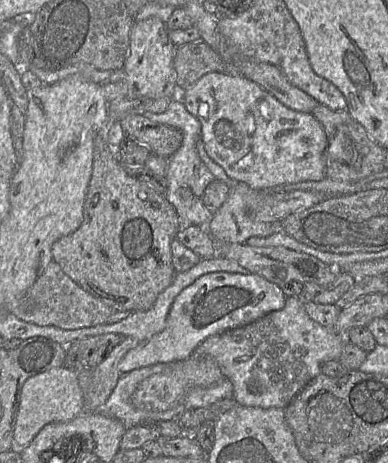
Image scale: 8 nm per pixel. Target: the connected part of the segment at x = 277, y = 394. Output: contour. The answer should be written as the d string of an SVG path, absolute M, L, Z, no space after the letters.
M291 296L287 297L281 310L207 338L196 348L196 354L206 354L216 360L224 377L232 382L233 399L239 405L265 409L286 408L304 387L322 373L321 366L324 362L339 360L345 342L345 336L311 319L305 310L302 296Z

